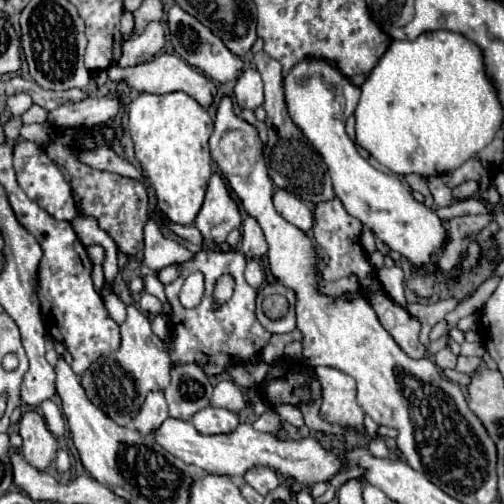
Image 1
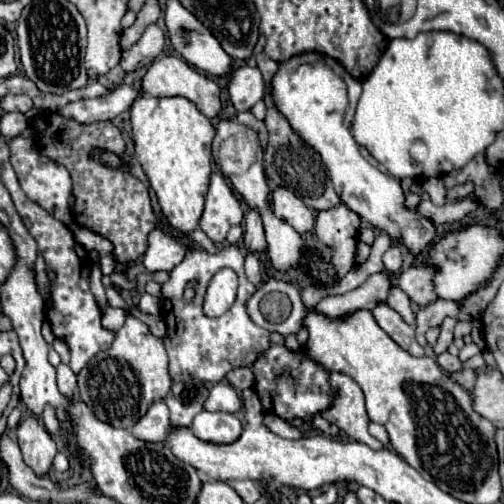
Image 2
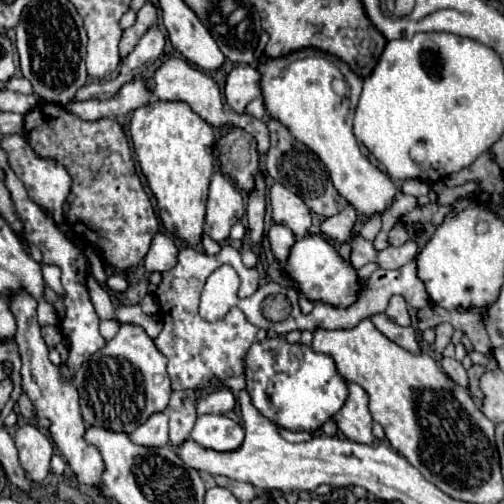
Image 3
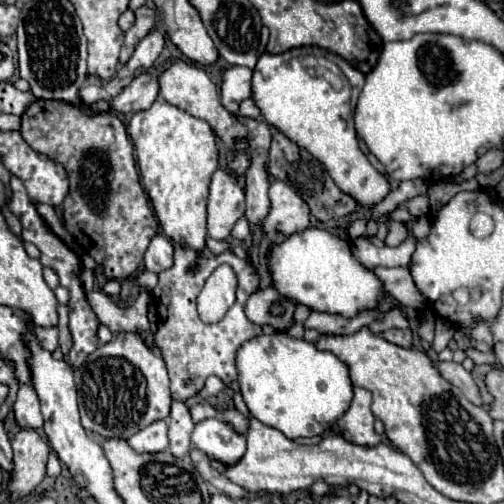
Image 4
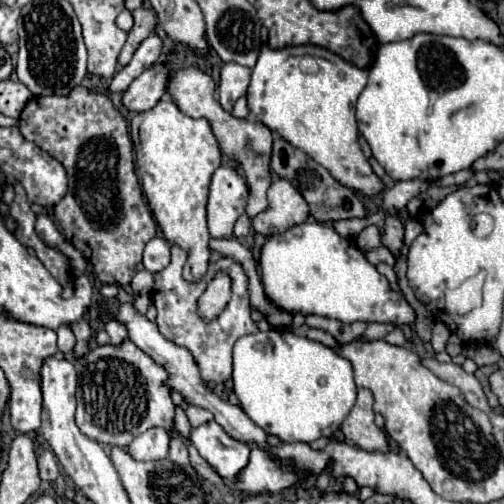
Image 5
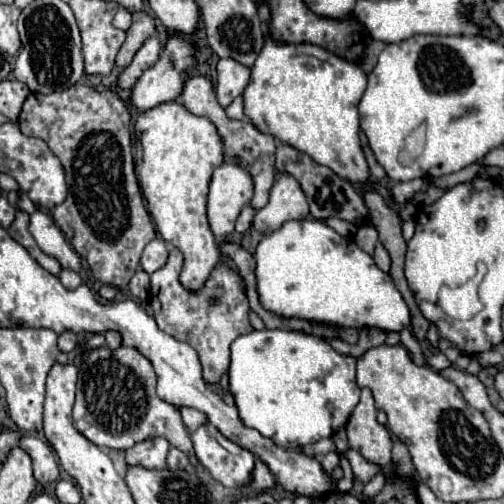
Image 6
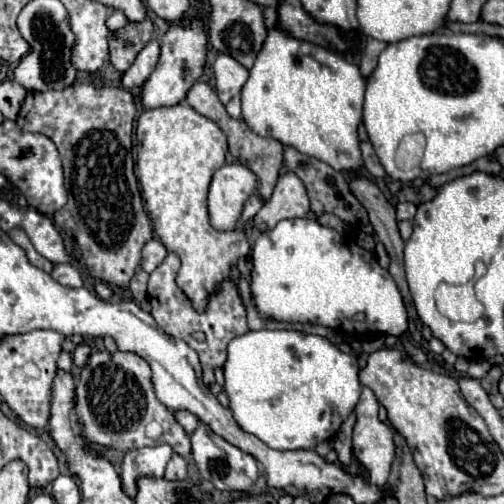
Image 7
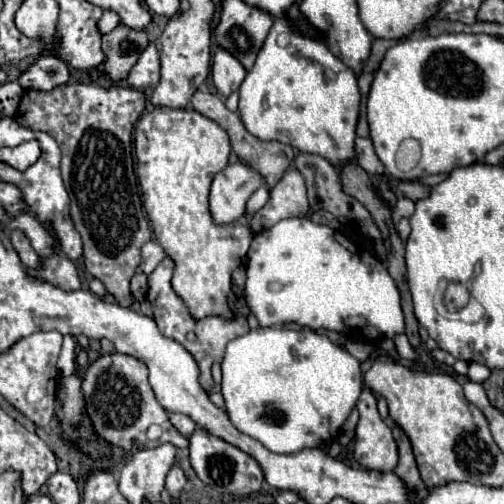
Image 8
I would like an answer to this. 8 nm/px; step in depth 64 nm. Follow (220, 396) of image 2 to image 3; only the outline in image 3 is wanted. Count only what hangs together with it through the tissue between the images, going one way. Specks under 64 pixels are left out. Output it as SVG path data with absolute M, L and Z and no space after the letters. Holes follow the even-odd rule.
M218 386L198 402L198 414L226 414L236 408L236 398L226 386Z

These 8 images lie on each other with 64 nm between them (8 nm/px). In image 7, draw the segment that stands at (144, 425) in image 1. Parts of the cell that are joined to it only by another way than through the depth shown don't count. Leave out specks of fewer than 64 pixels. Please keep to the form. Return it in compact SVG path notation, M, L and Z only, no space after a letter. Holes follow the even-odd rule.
M156 444L150 448L130 450L124 456L124 472L122 484L128 496L136 496L136 478L138 476L164 476L164 468L168 458L172 456L172 448L168 444Z

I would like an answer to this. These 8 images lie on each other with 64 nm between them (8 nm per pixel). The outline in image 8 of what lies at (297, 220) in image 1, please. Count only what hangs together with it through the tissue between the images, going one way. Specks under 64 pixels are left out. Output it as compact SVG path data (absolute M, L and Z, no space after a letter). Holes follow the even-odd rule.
M290 168L282 180L272 188L268 204L252 216L250 226L256 232L272 228L278 220L292 218L292 216L306 216L308 214L308 198L306 198L306 184L298 170Z

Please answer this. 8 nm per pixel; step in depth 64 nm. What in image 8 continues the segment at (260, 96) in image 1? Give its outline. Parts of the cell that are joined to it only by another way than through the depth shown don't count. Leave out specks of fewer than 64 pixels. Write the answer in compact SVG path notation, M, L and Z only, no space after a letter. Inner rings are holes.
M218 48L212 62L212 78L214 78L214 86L218 88L218 94L222 98L228 98L244 82L246 70L232 54Z

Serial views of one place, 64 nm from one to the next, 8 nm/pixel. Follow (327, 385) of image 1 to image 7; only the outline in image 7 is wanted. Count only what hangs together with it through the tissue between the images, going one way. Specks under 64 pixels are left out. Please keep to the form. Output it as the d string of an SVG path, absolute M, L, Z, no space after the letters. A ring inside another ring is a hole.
M362 388L356 406L356 424L352 434L352 450L356 458L370 470L372 484L386 484L394 458L392 430L378 420L378 402L370 388Z

